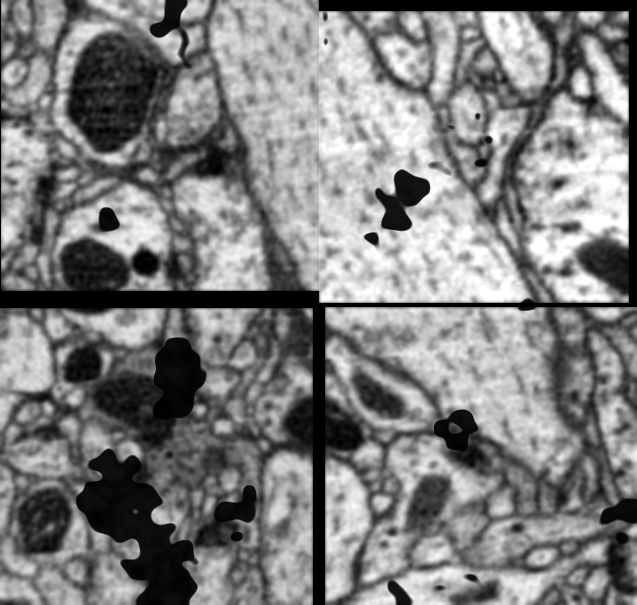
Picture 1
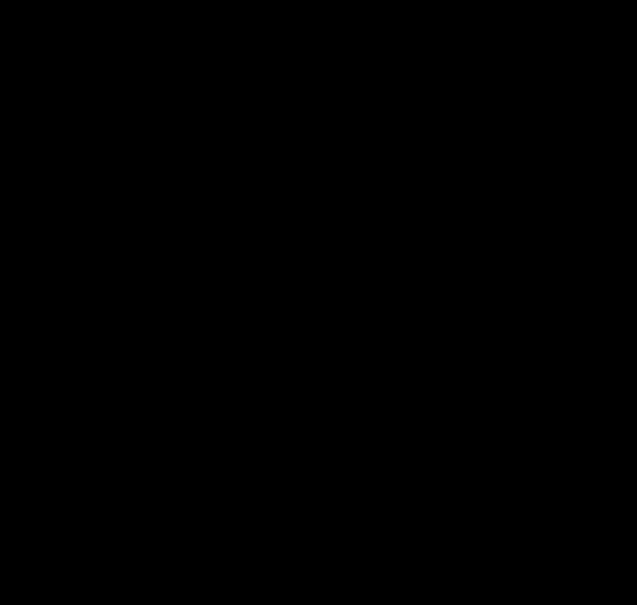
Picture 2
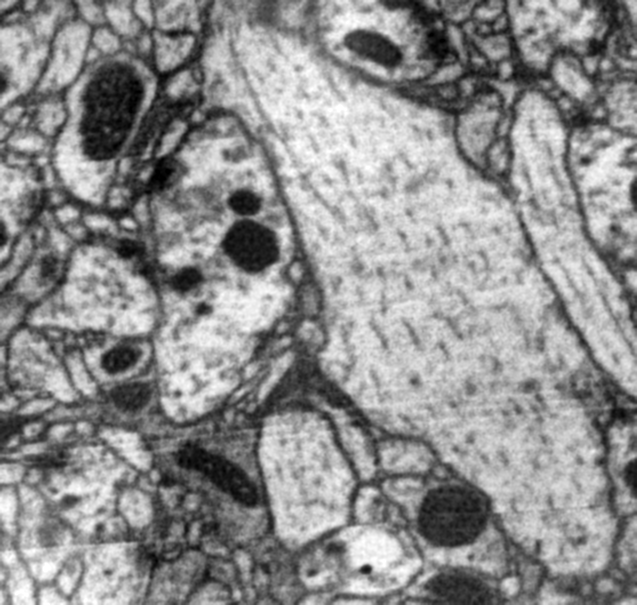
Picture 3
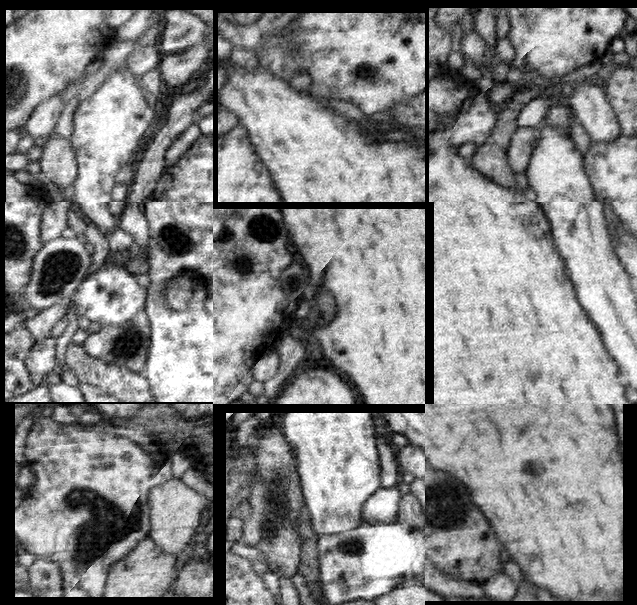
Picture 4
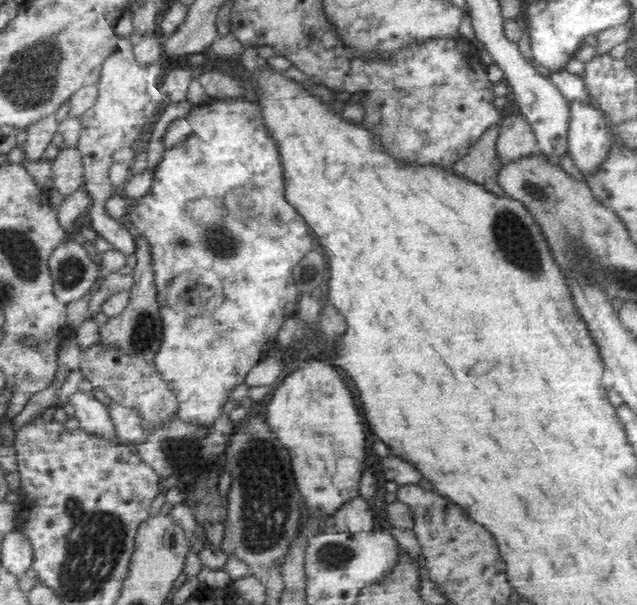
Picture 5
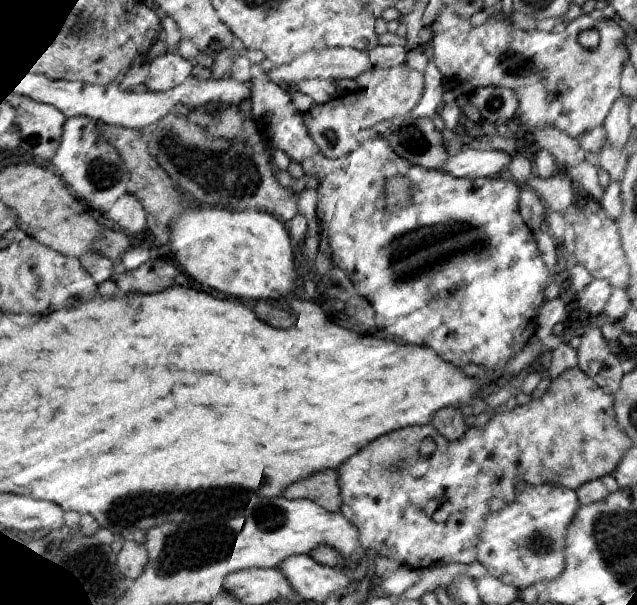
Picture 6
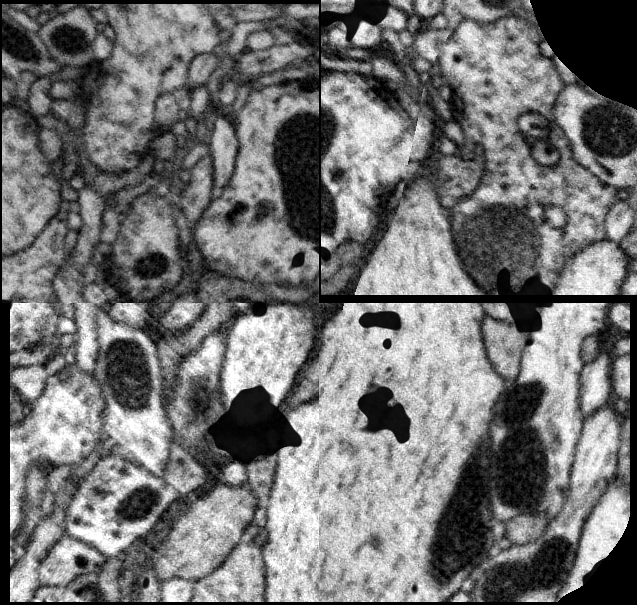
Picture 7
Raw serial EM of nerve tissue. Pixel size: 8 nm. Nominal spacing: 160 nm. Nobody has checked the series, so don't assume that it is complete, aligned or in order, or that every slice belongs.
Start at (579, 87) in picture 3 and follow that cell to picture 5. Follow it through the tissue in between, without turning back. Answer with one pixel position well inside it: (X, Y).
(589, 140)

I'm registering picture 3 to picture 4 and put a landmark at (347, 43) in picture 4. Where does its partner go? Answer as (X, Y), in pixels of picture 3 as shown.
(340, 15)

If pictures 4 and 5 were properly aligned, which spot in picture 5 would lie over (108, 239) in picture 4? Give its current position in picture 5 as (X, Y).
(115, 240)

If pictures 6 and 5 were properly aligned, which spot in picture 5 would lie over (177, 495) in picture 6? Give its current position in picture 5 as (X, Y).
(549, 307)

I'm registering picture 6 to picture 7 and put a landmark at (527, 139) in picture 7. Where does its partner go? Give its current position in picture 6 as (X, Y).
(511, 469)

